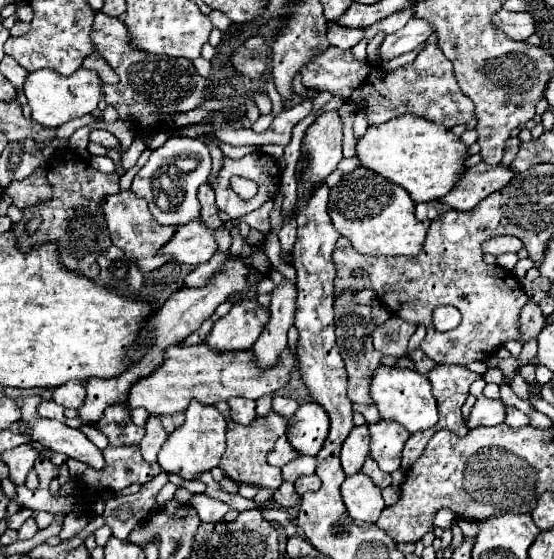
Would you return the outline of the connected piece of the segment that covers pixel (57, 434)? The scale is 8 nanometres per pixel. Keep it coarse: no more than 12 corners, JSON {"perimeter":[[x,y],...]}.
{"perimeter":[[40,396],[16,400],[32,440],[94,470],[106,466],[80,428],[38,416]]}

